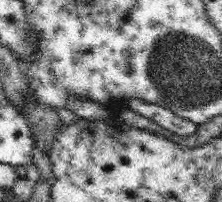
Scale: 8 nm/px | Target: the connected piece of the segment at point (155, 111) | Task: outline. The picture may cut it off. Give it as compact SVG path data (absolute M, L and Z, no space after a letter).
M127 99L124 108L139 113L140 116L157 122L161 127L172 133L183 136L193 136L197 132L197 124L176 116L171 110L156 104L147 103L141 99Z

